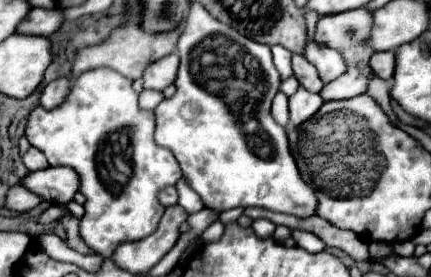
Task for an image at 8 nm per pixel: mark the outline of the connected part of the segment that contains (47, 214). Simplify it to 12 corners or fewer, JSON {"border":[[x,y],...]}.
{"border":[[58,204],[38,216],[40,224],[50,224],[54,220],[60,220],[64,214],[64,208]]}

